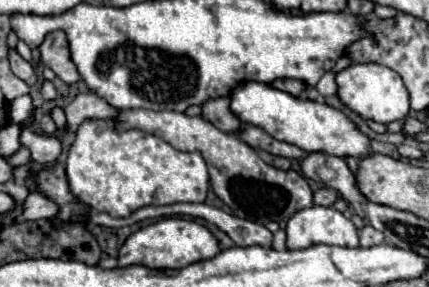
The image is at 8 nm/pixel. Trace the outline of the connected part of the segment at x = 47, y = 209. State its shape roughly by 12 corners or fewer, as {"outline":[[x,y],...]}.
{"outline":[[32,192],[20,220],[58,216],[54,200]]}

